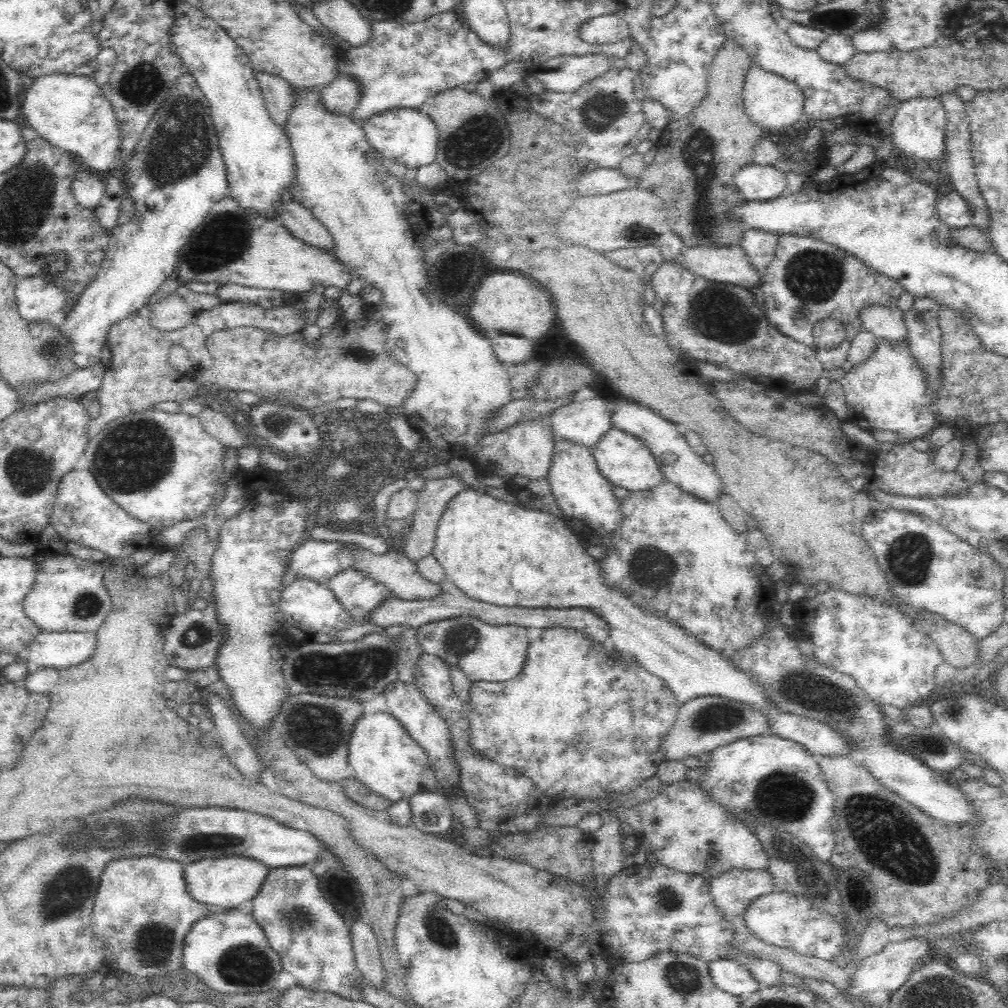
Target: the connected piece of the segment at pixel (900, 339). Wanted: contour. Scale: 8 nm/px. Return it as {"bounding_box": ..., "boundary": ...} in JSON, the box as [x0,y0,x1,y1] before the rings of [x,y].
{"bounding_box":[859,305,908,344],"boundary":[[[868,305],[859,312],[864,329],[872,333],[880,342],[908,344],[908,329],[904,312],[898,307]]]}

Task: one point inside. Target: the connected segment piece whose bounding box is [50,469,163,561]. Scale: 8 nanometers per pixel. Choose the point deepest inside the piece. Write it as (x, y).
(83, 513)

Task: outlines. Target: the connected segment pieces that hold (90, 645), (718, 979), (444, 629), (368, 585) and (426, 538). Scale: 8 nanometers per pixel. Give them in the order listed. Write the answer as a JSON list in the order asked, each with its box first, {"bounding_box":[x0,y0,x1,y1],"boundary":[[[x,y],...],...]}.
[{"bounding_box":[24,631,97,671],"boundary":[[[40,631],[27,646],[24,656],[34,669],[61,671],[90,658],[96,645],[97,636],[94,631]]]},{"bounding_box":[709,959,758,998],"boundary":[[[719,959],[709,964],[712,982],[724,992],[747,998],[758,990],[758,980],[746,966],[733,959]]]},{"bounding_box":[417,615,529,683],"boundary":[[[467,615],[456,618],[448,618],[424,624],[417,629],[417,641],[421,650],[428,654],[434,654],[441,658],[449,667],[456,666],[462,670],[466,677],[472,682],[492,682],[500,683],[513,680],[518,677],[522,670],[529,648],[527,628],[516,625],[496,625],[486,624],[476,617]]]},{"bounding_box":[328,568,393,624],"boundary":[[[354,568],[342,570],[332,576],[328,587],[344,610],[360,624],[370,616],[370,612],[378,604],[382,604],[382,600],[393,596],[382,583],[376,582],[368,573]]]},{"bounding_box":[402,476,470,563],"boundary":[[[458,476],[427,480],[419,491],[418,504],[410,517],[411,531],[402,541],[404,556],[417,563],[432,554],[437,526],[446,505],[463,490],[470,489]]]}]

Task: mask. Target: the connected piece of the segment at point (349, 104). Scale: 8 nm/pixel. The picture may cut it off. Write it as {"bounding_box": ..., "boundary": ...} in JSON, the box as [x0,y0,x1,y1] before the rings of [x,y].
{"bounding_box":[320,74,360,115],"boundary":[[[338,74],[338,76],[327,87],[320,92],[320,99],[326,105],[328,111],[336,114],[349,115],[354,113],[360,100],[360,83],[358,79]]]}

